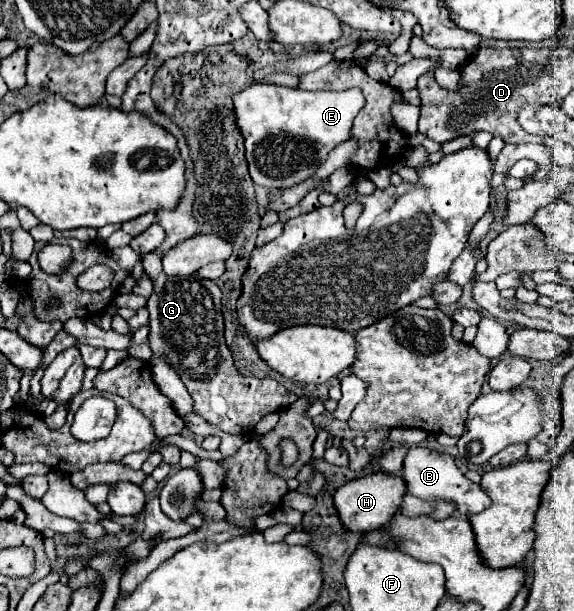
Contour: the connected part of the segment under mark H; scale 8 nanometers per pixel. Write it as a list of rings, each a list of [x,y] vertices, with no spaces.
[[[372,473],[372,475],[360,477],[342,485],[334,493],[334,507],[346,531],[368,533],[374,529],[382,529],[384,523],[392,519],[392,515],[400,509],[404,493],[406,493],[406,487],[400,477],[392,477],[386,473]]]

